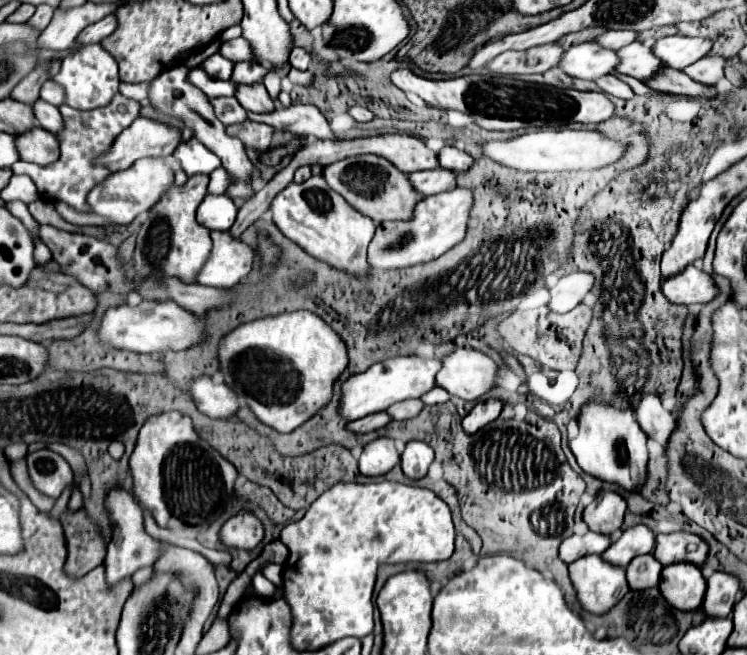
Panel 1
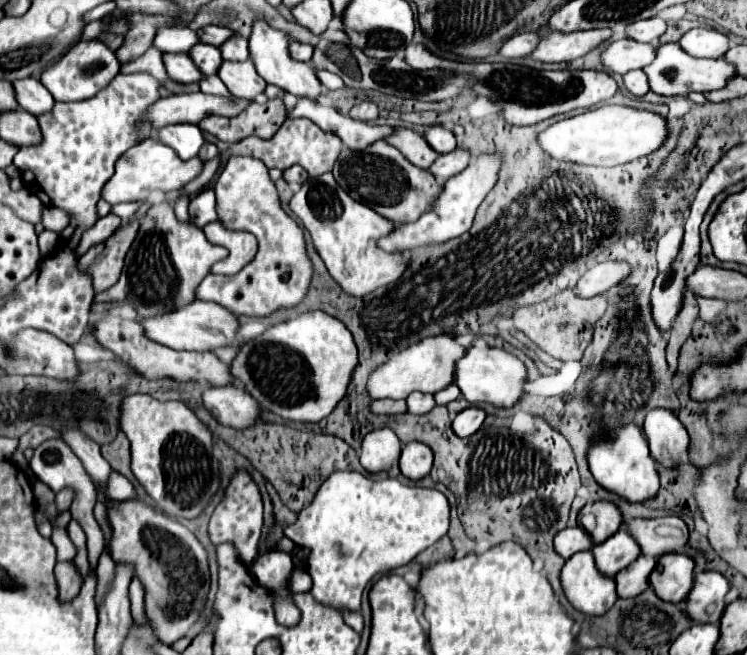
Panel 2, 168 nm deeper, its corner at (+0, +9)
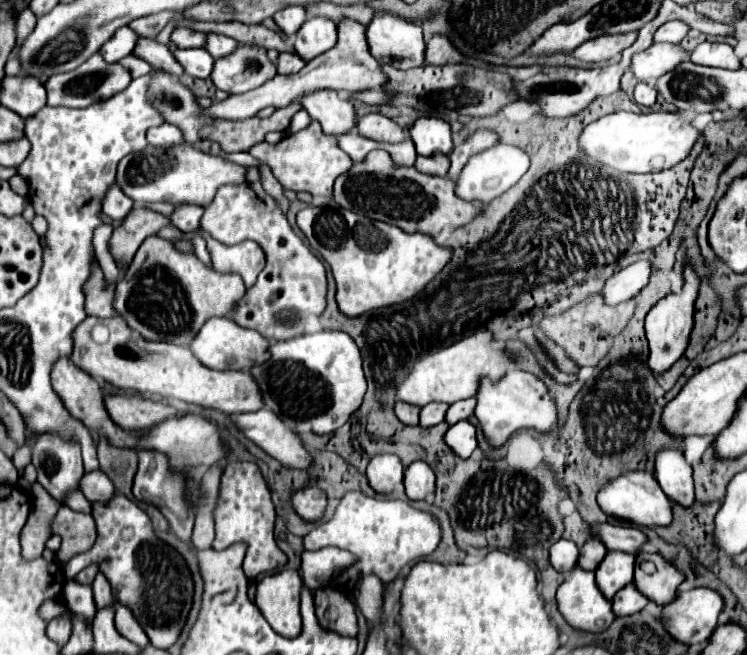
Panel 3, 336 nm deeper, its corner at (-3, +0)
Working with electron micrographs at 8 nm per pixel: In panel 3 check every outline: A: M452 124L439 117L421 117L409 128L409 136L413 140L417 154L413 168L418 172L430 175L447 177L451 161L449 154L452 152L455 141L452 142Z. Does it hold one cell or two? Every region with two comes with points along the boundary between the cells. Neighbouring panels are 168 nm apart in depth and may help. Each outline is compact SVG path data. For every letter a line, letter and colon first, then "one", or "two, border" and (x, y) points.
A: two, border (418, 155), (432, 155), (438, 152), (448, 156)

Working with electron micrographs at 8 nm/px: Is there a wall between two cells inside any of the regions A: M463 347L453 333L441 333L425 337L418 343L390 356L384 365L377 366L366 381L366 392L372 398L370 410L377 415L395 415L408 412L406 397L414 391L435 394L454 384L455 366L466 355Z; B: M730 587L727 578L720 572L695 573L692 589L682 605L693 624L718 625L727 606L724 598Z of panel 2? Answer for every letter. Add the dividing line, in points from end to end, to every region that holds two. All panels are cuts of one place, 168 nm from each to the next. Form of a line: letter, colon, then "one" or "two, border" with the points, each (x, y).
A: two, border (372, 400), (376, 398), (405, 400)
B: one

